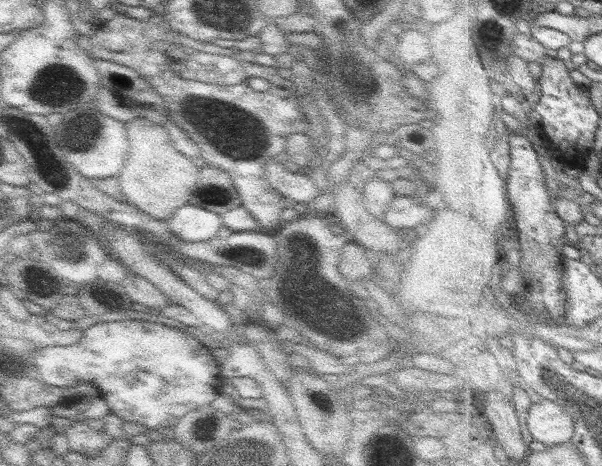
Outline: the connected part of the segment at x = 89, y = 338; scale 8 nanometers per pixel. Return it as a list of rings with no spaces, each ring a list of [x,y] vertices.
[[[117,320],[109,324],[99,322],[95,326],[83,324],[83,328],[85,334],[77,343],[39,349],[35,353],[35,364],[49,386],[72,388],[91,381],[96,390],[99,390],[99,395],[107,402],[110,414],[117,415],[125,422],[140,423],[151,432],[161,432],[167,427],[174,427],[189,411],[212,403],[228,389],[212,350],[183,329],[143,320]]]

